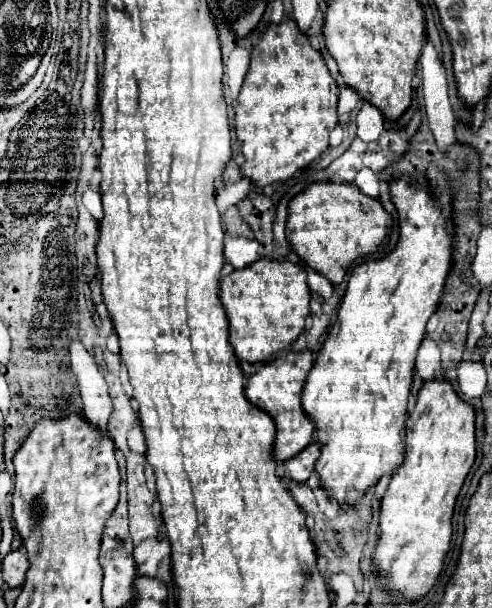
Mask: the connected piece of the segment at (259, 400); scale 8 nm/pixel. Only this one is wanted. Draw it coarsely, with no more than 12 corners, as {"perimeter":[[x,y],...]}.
{"perimeter":[[310,351],[266,363],[246,397],[276,423],[278,463],[314,439],[300,403]]}

